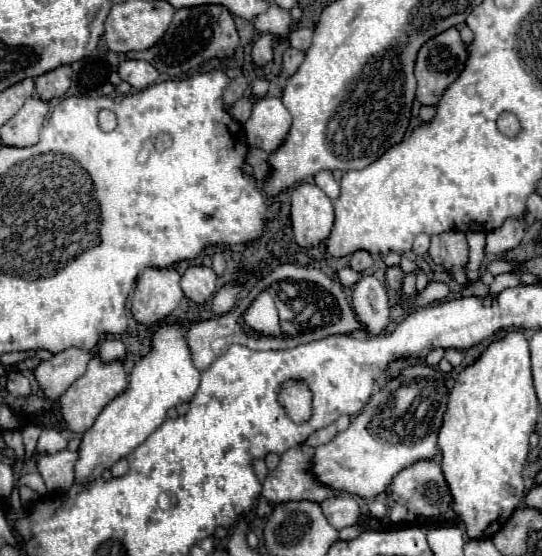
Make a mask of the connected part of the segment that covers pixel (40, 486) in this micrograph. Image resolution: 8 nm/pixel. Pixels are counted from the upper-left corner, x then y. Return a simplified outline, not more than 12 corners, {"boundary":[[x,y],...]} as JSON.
{"boundary":[[37,472],[21,474],[19,486],[45,494],[45,482]]}

